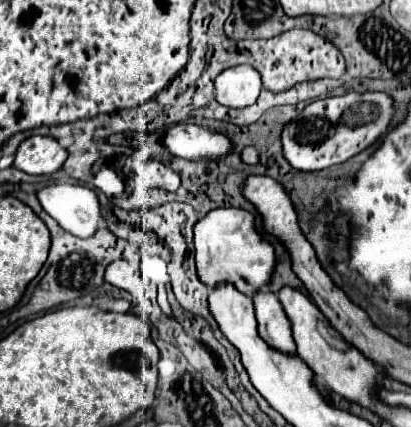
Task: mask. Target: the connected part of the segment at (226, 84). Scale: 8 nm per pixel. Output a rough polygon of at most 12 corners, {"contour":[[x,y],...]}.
{"contour":[[249,64],[227,68],[215,78],[217,102],[251,106],[261,76]]}

